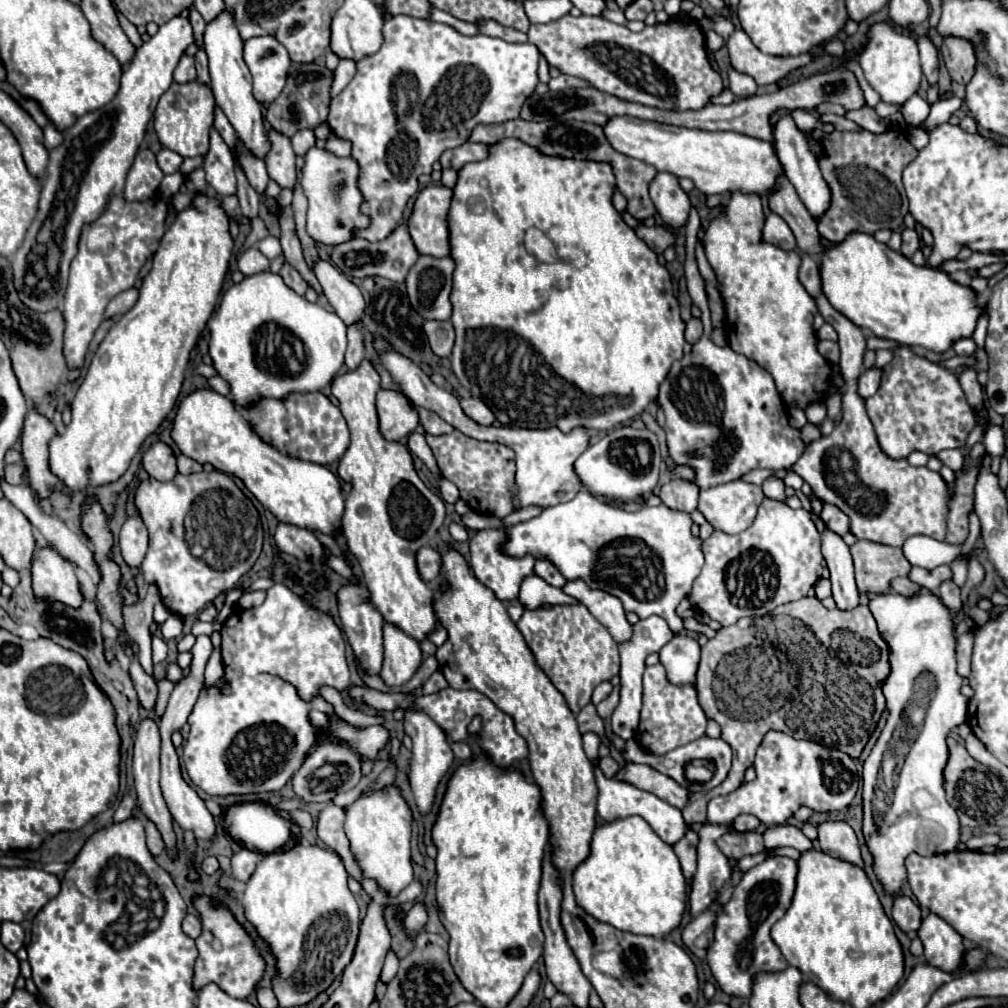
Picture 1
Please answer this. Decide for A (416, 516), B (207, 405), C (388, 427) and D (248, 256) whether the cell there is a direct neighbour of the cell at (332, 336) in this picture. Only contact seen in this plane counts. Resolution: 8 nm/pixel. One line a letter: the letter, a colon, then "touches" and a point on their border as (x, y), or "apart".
A: touches (333, 379)
B: touches (234, 404)
C: apart
D: touches (256, 273)

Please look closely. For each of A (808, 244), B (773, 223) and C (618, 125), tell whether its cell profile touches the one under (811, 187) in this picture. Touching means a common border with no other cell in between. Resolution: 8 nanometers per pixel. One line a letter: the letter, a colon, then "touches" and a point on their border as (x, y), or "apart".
A: touches (798, 196)
B: apart
C: touches (776, 156)

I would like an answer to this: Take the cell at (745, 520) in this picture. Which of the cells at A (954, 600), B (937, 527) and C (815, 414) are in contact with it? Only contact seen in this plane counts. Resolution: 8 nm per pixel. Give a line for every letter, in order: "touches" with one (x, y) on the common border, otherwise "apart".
A: apart
B: touches (751, 483)
C: apart

